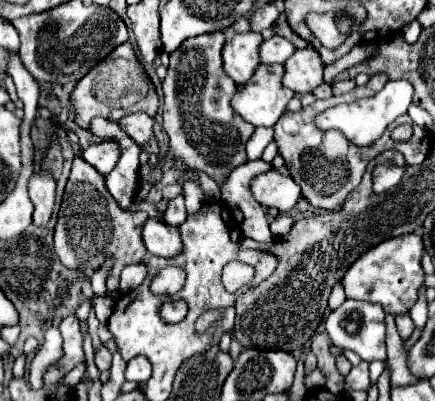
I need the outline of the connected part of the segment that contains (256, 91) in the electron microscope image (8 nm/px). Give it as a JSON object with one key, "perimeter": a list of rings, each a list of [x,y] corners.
{"perimeter":[[[261,64],[251,80],[235,94],[235,112],[253,126],[271,128],[287,110],[287,102],[295,94],[291,88],[281,84],[283,74],[283,64]]]}

